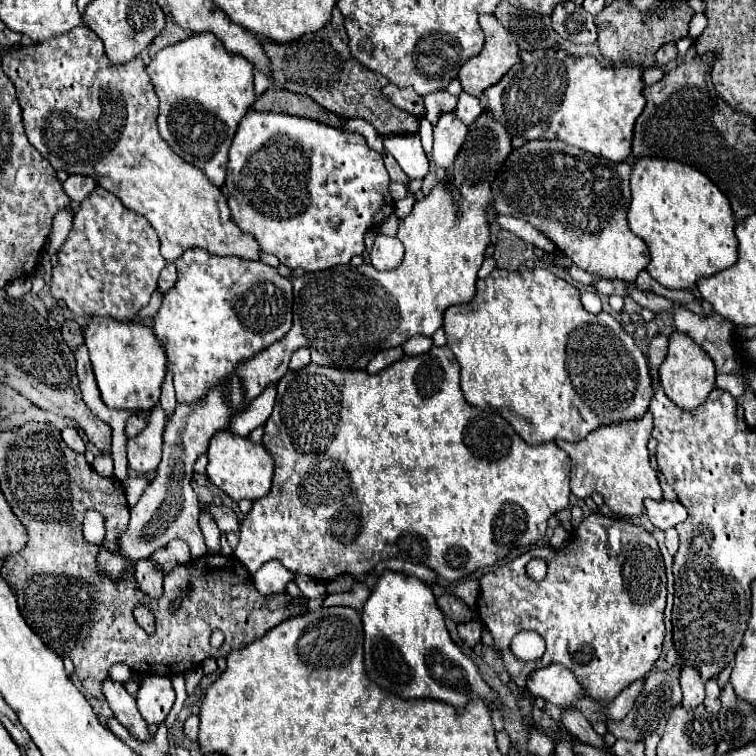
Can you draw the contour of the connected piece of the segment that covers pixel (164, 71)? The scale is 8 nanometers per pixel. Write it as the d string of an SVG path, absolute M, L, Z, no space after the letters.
M215 34L189 38L159 50L147 64L147 74L159 98L159 134L185 162L207 174L215 186L225 182L227 152L241 118L257 100L253 90L253 62L229 54Z

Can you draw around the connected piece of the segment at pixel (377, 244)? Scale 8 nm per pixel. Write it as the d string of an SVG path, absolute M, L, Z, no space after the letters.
M377 234L371 248L371 264L377 270L393 270L403 260L403 244L397 238Z

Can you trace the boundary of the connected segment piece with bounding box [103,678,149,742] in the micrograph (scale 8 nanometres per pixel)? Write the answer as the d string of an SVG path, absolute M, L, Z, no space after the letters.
M107 678L103 682L103 696L105 696L109 708L113 710L115 718L131 732L131 736L141 742L147 742L149 740L147 724L135 706L135 698L125 690L125 686Z

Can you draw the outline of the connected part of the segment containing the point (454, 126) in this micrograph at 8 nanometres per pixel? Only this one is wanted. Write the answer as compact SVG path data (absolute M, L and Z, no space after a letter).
M455 112L443 114L433 126L433 152L431 158L437 168L449 170L457 152L465 142L467 126L457 118Z

